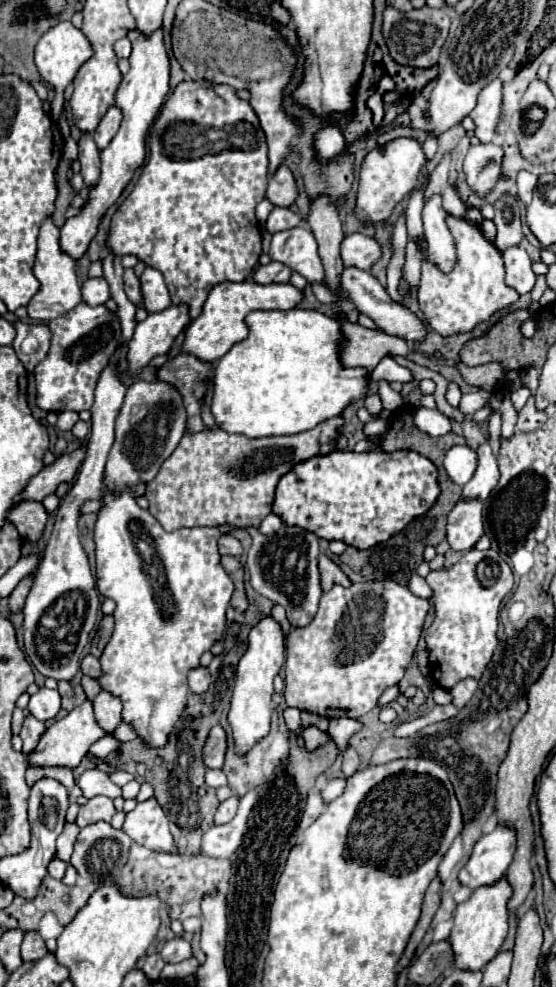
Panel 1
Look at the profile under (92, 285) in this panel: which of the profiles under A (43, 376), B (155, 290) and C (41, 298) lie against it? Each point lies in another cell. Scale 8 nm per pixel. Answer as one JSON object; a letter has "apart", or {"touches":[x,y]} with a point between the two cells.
{"A":{"touches":[92,305]},"B":"apart","C":{"touches":[80,293]}}

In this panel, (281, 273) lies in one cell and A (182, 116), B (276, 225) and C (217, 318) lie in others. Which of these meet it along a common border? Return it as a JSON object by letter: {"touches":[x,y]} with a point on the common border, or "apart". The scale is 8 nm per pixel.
{"A":{"touches":[253,270]},"B":"apart","C":{"touches":[267,283]}}

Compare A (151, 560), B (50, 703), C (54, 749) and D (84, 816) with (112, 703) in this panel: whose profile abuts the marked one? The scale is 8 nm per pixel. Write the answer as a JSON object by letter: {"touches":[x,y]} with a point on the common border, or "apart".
{"A":{"touches":[118,699]},"B":"apart","C":{"touches":[95,717]},"D":"apart"}

